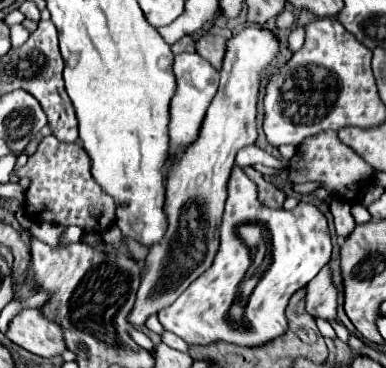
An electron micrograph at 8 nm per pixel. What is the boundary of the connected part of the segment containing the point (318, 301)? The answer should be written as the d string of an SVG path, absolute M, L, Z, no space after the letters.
M324 267L316 279L312 279L312 283L306 287L308 295L306 295L306 311L312 317L318 319L334 319L336 317L336 287L330 281L330 269Z

